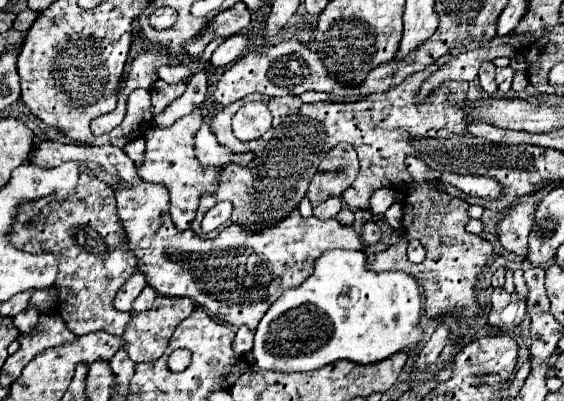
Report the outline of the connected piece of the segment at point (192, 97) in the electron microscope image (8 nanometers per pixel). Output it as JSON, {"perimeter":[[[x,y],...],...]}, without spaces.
{"perimeter":[[[199,65],[197,73],[187,83],[187,91],[177,101],[173,101],[169,109],[165,109],[161,115],[155,117],[155,125],[157,127],[173,125],[179,117],[191,113],[197,105],[201,105],[205,101],[205,95],[207,95],[207,73],[205,65]]]}

